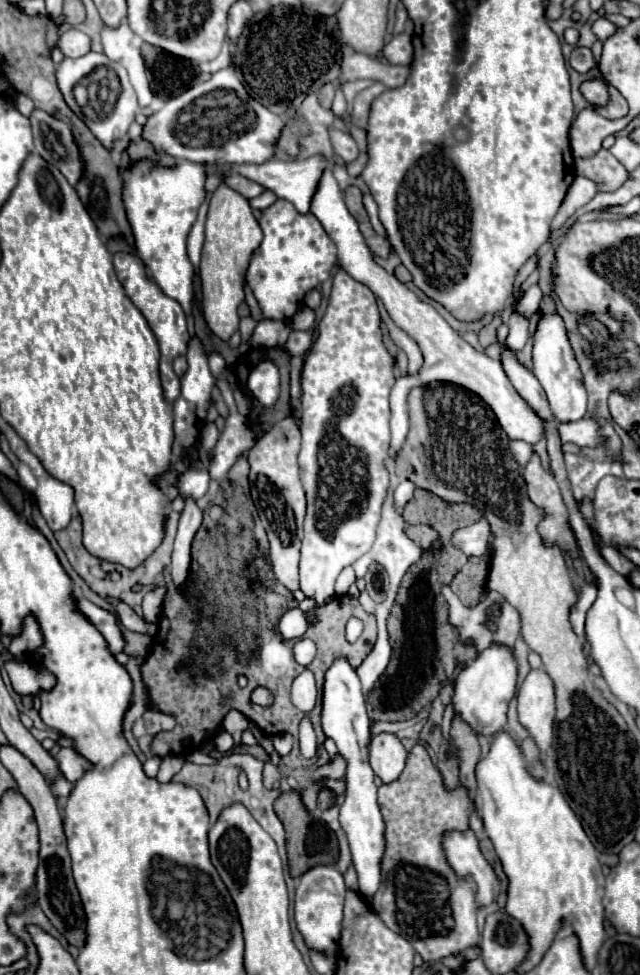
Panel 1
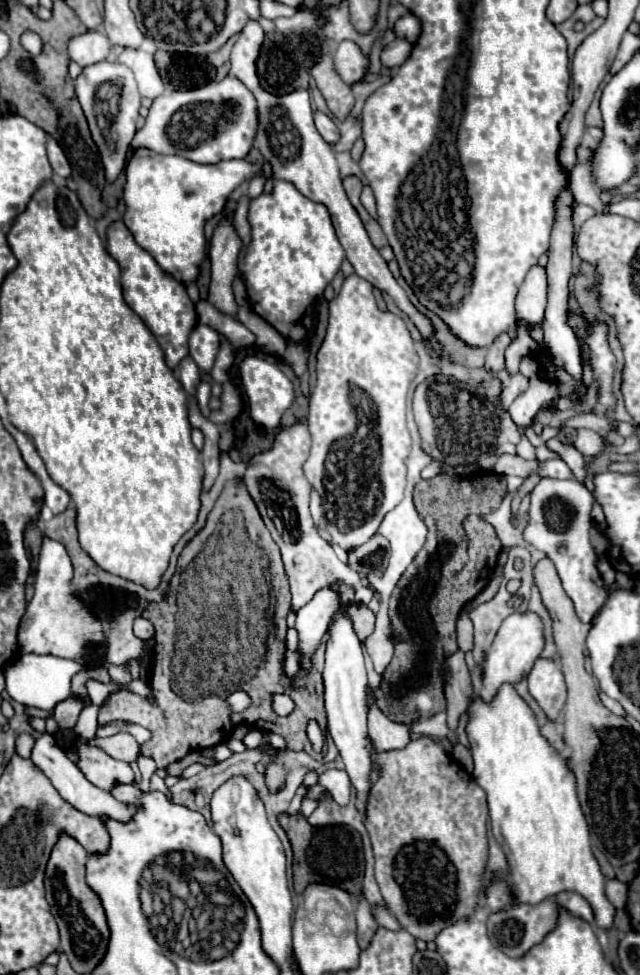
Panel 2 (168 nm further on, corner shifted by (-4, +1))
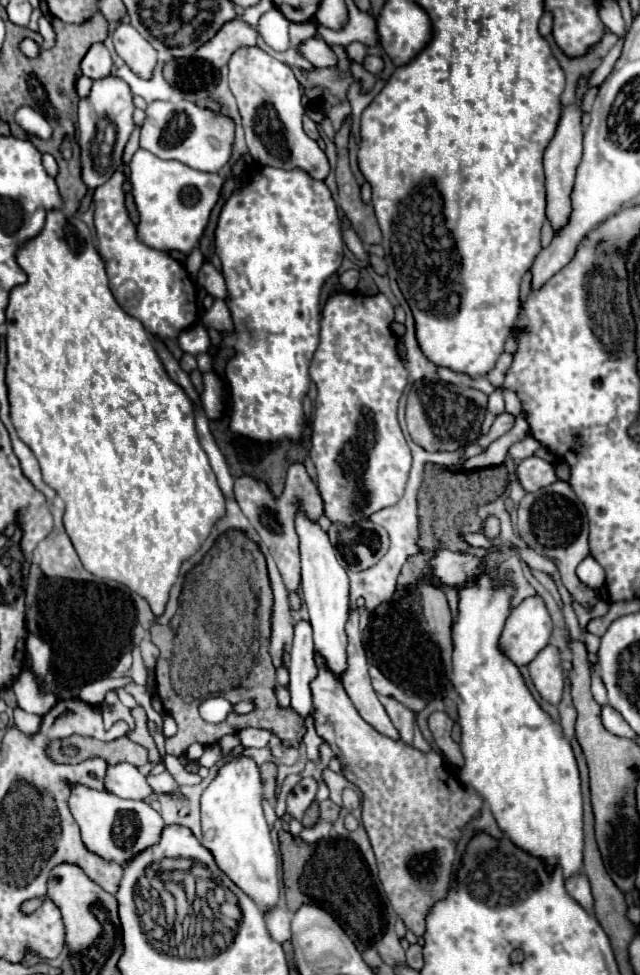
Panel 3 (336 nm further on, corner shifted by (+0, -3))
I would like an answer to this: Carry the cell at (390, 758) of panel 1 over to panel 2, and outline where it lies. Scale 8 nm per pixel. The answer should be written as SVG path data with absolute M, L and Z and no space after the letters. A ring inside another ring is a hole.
M367 686L367 694L369 694L369 736L373 738L377 750L401 750L403 746L407 746L407 742L411 740L411 732L405 724L397 724L393 720L389 720L375 704L375 696L373 690Z

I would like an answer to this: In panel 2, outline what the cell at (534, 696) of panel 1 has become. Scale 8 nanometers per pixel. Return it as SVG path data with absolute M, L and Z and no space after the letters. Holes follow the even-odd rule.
M539 658L533 666L533 670L527 676L529 680L529 692L539 702L539 706L545 710L545 714L555 720L565 704L565 682L563 672L551 658Z

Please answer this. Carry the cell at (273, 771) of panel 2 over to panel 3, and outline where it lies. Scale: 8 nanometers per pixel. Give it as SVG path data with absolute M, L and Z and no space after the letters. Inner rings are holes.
M267 762L261 766L261 782L263 782L263 794L271 802L275 798L275 778L277 778L277 766L273 762Z

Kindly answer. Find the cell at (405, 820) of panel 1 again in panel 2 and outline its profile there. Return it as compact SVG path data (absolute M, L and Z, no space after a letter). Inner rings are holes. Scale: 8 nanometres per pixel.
M433 738L411 740L403 750L379 752L373 746L371 748L371 760L375 760L375 764L379 766L379 778L377 778L377 782L373 782L373 786L369 790L367 810L365 810L365 828L367 828L369 836L371 836L371 844L373 844L373 852L375 852L375 878L377 878L377 884L381 888L383 900L387 902L389 912L399 920L403 930L407 930L415 938L421 938L421 940L429 942L429 940L433 940L439 934L439 930L443 926L449 926L451 922L457 922L459 918L465 918L467 914L471 914L471 910L477 904L477 894L481 892L481 876L483 876L485 864L487 864L487 830L485 830L485 824L487 824L487 800L485 800L485 792L471 778L471 774L467 774L453 758L449 758L445 754L445 750Z

